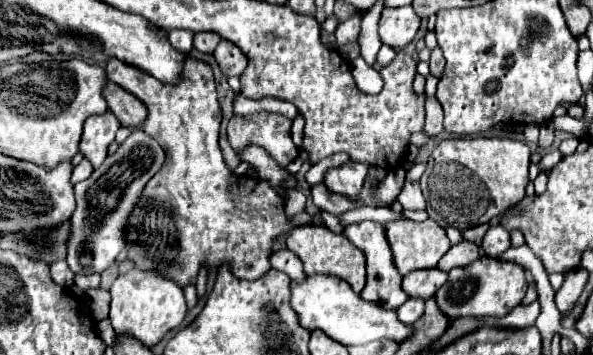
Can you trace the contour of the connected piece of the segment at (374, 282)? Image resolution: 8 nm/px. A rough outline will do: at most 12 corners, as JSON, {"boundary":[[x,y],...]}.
{"boundary":[[350,224],[344,234],[366,254],[360,296],[386,310],[408,296],[400,288],[384,226]]}

